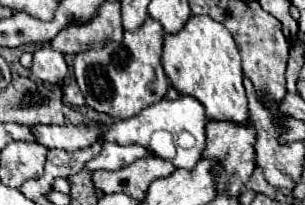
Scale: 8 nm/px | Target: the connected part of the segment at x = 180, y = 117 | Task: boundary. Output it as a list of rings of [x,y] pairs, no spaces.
[[[181,95],[179,99],[175,101],[159,101],[159,103],[153,103],[145,109],[141,109],[141,113],[129,117],[129,119],[123,119],[123,121],[117,121],[113,125],[103,125],[101,127],[101,139],[103,141],[111,141],[111,143],[117,143],[117,145],[141,145],[141,147],[149,147],[149,139],[155,131],[171,131],[173,137],[175,137],[175,143],[177,143],[177,137],[187,131],[189,135],[193,135],[195,139],[195,145],[189,147],[189,149],[181,149],[177,147],[177,155],[173,159],[173,165],[175,167],[181,167],[181,169],[193,169],[197,165],[197,161],[201,159],[201,151],[205,149],[205,107],[195,99],[195,97],[189,97],[189,95]]]

